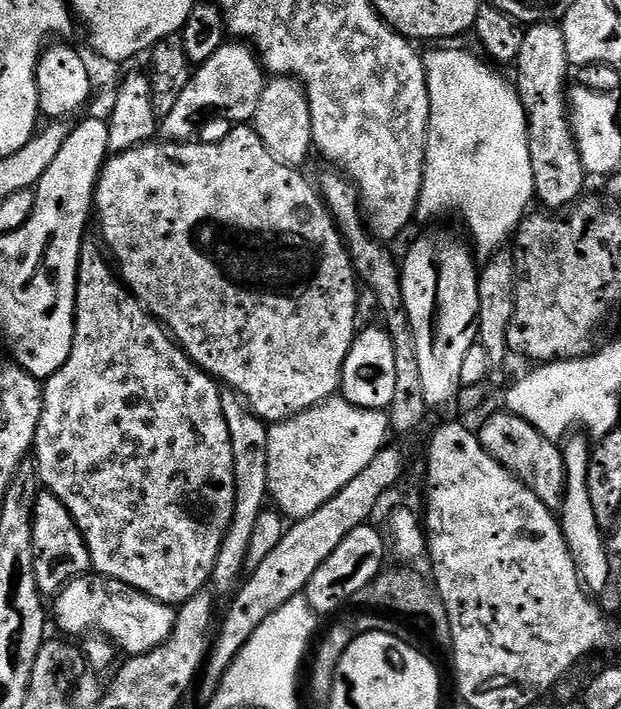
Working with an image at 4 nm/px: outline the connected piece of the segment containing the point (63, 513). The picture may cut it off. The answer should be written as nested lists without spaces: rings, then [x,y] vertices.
[[[51,493],[48,504],[41,494],[35,497],[32,520],[32,553],[35,558],[35,584],[41,597],[55,597],[67,584],[91,569],[88,548],[72,515]]]

